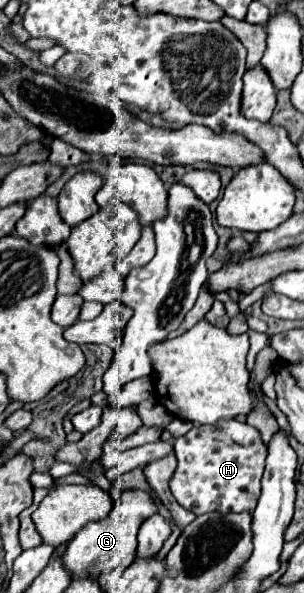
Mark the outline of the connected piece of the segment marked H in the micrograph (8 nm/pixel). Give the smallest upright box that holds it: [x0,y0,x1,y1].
[170,420,266,514]

